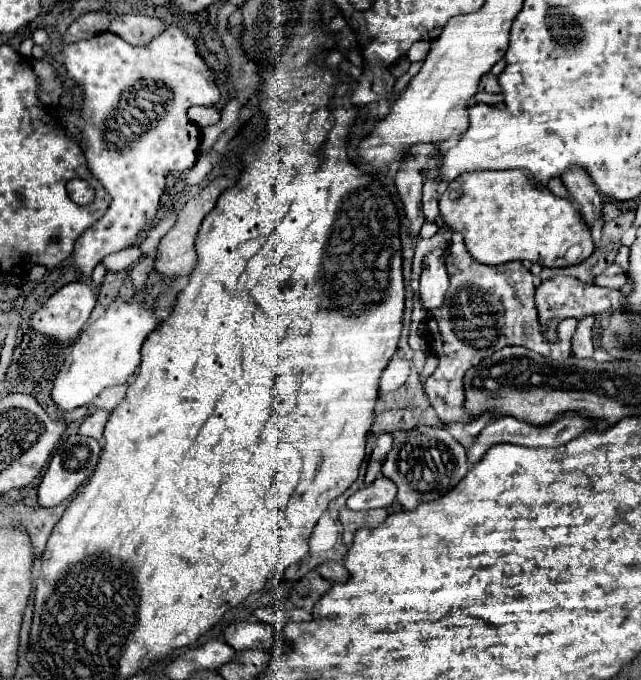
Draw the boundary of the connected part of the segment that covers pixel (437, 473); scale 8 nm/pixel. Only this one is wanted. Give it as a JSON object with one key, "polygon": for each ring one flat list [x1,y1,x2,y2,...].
{"polygon":[[420,426,394,436,394,444,384,460,382,474,398,486,398,502,402,508,410,510,424,500,436,500,444,496,444,492,454,488,466,476,468,468,470,464,466,460,464,446,456,442,448,430]]}

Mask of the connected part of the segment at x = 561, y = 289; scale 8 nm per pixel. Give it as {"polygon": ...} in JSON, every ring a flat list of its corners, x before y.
{"polygon":[[558,274,554,278,544,280,535,291,535,305,538,308,538,318,542,324,542,330,546,332,548,338,556,338,556,326,564,320,564,318,584,318,588,314,602,314,606,310,612,308,612,300,610,300,612,290,610,288,598,288,594,284,584,284,574,276,564,276]]}

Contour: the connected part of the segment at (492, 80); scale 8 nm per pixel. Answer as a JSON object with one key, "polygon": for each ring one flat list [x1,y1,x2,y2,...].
{"polygon":[[488,72,488,74,482,76,482,80,480,80,480,90,484,90,484,92,492,92,492,94,500,92,498,80,496,80,496,76,494,76,492,72]]}

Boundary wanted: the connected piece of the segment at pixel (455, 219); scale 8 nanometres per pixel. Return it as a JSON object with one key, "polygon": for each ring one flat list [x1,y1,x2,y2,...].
{"polygon":[[524,170,466,172,448,184,440,198,444,222,460,232,468,252,484,264,512,260,540,262,548,268,564,268,586,260,594,252,588,224,568,198,554,196,546,186,536,186]]}

